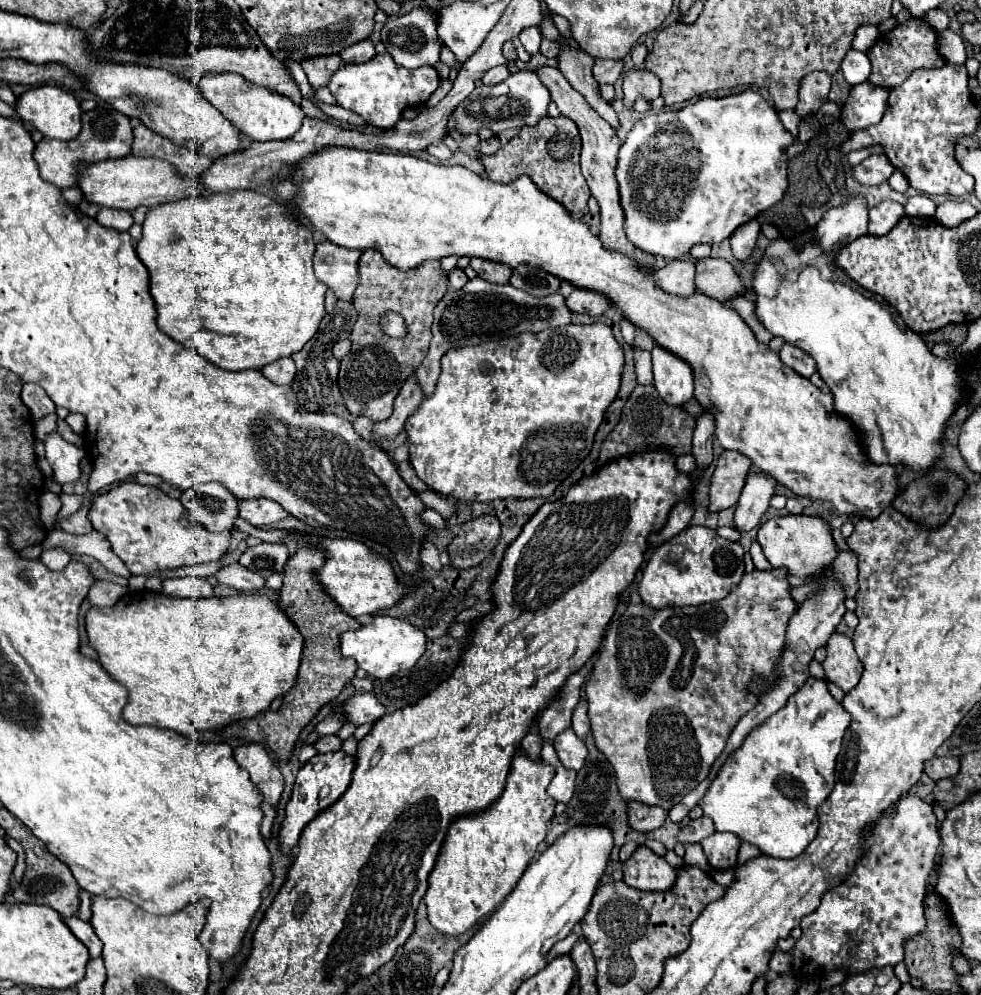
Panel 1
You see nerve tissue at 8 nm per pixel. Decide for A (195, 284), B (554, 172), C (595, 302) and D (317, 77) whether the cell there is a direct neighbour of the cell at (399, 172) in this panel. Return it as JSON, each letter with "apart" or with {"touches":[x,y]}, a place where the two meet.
{"A":{"touches":[295,211]},"B":{"touches":[538,190]},"C":{"touches":[598,292]},"D":"apart"}

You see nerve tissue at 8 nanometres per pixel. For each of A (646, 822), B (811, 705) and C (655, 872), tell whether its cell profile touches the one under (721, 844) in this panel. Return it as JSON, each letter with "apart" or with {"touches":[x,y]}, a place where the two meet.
{"A":"apart","B":{"touches":[731,833]},"C":"apart"}

